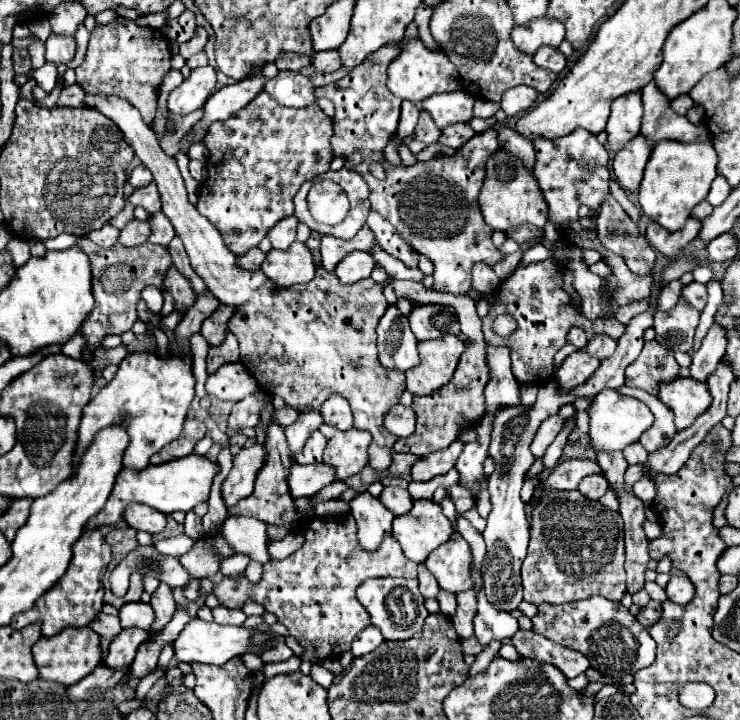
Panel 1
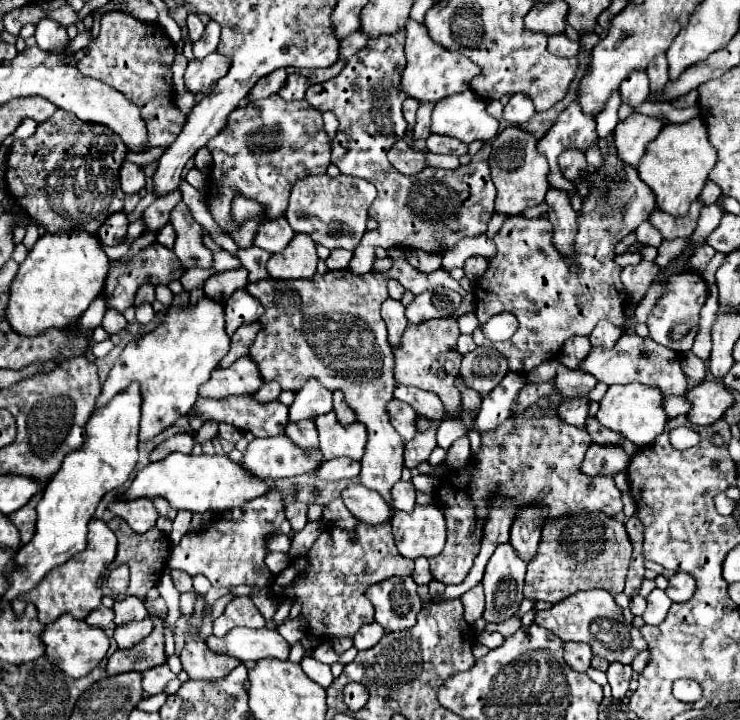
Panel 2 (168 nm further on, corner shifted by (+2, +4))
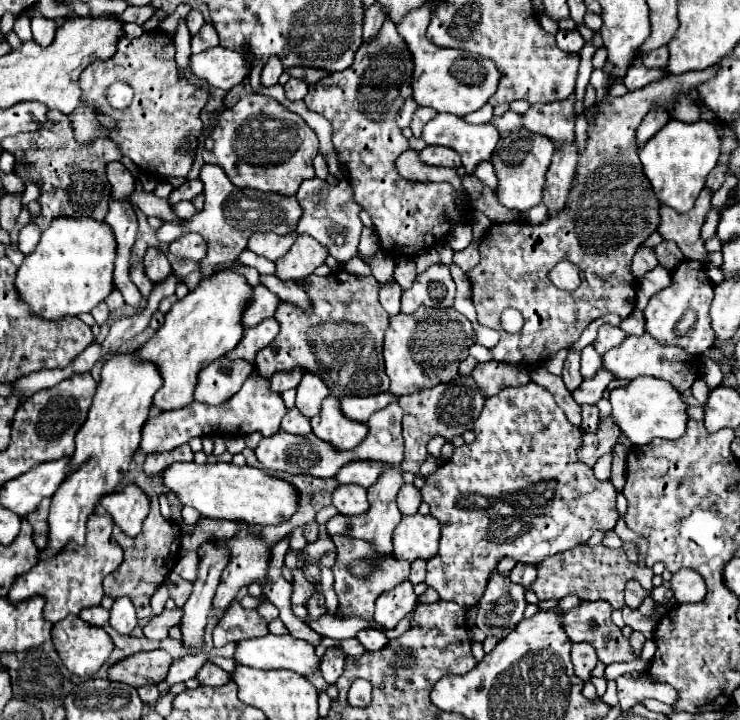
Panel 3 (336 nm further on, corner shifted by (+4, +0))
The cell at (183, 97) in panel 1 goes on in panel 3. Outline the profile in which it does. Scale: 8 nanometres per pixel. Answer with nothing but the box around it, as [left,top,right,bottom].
[191,45,251,91]

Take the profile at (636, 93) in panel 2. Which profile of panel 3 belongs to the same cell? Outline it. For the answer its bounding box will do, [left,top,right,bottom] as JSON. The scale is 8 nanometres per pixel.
[623,63,667,91]

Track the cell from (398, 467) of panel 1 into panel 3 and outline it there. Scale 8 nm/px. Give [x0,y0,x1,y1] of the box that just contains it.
[399,377,485,473]

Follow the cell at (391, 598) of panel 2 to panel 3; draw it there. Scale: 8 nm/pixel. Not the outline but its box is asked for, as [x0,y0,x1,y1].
[375,581,417,629]

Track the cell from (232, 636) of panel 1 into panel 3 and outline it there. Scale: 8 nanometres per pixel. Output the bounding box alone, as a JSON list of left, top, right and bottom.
[235,635,321,675]

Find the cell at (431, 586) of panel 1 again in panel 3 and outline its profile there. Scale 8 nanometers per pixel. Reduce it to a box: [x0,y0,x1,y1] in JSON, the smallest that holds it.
[409,559,427,585]

